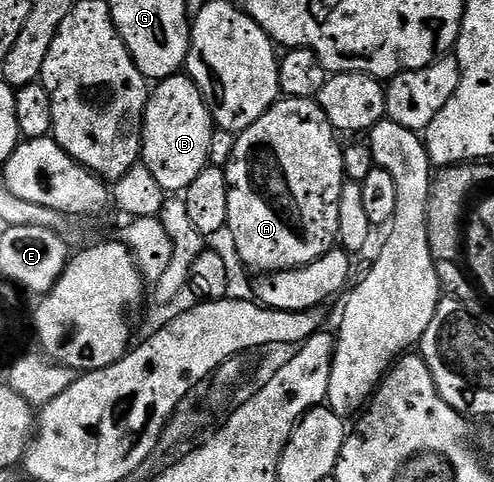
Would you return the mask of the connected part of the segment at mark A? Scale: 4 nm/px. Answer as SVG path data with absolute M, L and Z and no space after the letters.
M280 97L274 106L270 106L260 118L255 121L248 130L242 131L236 137L235 147L231 153L231 159L227 161L225 173L227 175L227 191L229 192L229 216L225 227L226 233L231 233L235 241L235 250L239 258L247 266L259 270L255 272L274 272L276 270L296 270L299 266L307 266L313 260L322 258L336 245L339 229L337 228L337 212L341 200L341 188L345 181L343 173L344 147L339 146L337 131L329 124L323 109L319 107L318 101L310 98L288 98Z

